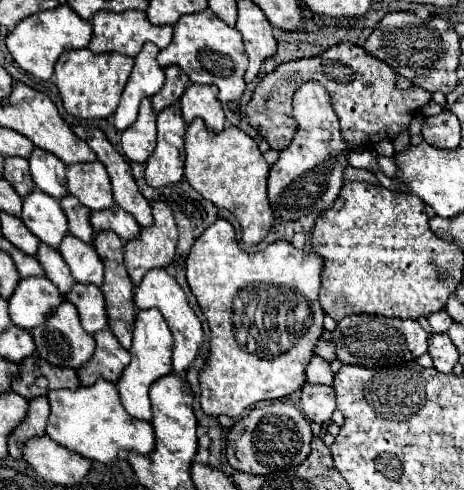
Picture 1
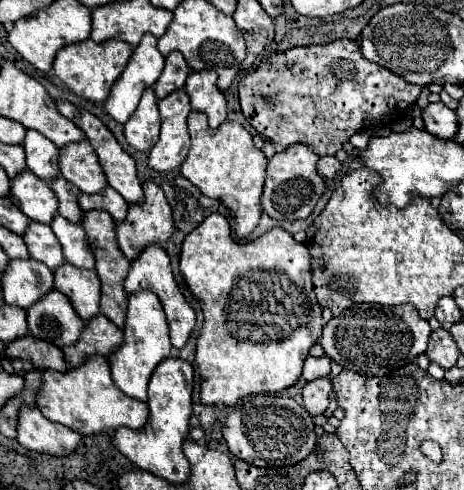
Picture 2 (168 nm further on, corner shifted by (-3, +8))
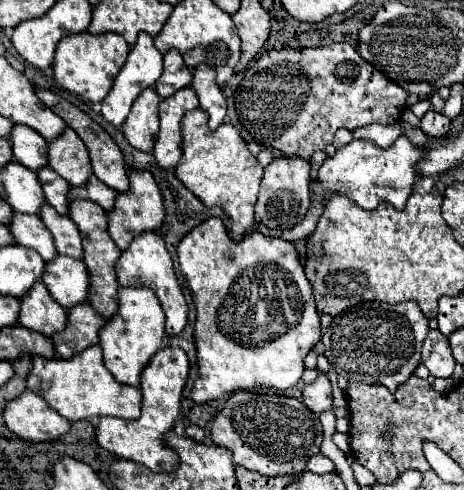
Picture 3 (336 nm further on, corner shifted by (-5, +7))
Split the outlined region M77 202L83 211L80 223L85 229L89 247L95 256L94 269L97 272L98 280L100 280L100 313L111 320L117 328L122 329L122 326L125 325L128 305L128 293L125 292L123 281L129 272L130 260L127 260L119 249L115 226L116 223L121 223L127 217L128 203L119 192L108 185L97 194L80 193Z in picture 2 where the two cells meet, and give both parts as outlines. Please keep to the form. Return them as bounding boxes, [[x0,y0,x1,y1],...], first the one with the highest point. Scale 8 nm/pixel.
[[77,185,128,223],[80,210,130,329]]

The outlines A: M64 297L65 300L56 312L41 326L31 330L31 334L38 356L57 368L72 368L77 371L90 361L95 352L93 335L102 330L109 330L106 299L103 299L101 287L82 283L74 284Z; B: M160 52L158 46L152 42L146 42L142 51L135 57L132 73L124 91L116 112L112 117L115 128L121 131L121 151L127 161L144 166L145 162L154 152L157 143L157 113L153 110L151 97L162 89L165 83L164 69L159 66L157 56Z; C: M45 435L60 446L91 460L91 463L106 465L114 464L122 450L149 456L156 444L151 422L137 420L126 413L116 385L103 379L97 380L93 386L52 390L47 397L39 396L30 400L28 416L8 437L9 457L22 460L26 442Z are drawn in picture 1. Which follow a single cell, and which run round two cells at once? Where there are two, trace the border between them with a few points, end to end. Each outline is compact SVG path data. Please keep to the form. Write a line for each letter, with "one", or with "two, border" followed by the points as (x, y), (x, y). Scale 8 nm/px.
A: two, border (65, 299), (74, 306), (81, 325), (92, 335)
B: two, border (150, 97), (146, 96), (140, 102), (136, 119), (121, 131)
C: two, border (47, 397), (50, 411), (45, 425), (46, 434)

